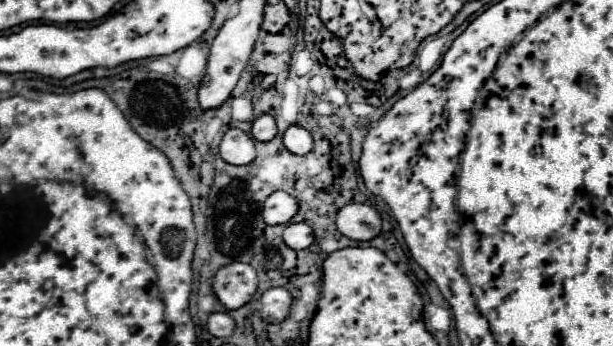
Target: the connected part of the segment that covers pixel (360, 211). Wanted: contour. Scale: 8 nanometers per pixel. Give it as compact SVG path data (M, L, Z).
M347 204L337 212L337 228L351 240L373 240L381 232L381 216L367 204Z

